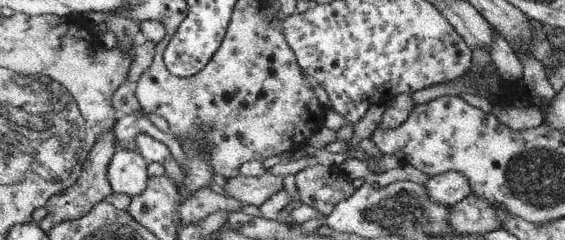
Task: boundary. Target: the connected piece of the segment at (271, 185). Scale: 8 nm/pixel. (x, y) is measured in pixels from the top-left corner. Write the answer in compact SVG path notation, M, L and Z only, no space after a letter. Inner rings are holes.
M268 171L259 177L245 177L236 174L236 176L224 180L221 187L227 197L239 200L242 205L252 204L258 207L274 192L278 192L282 188L283 178L282 175L272 175Z

